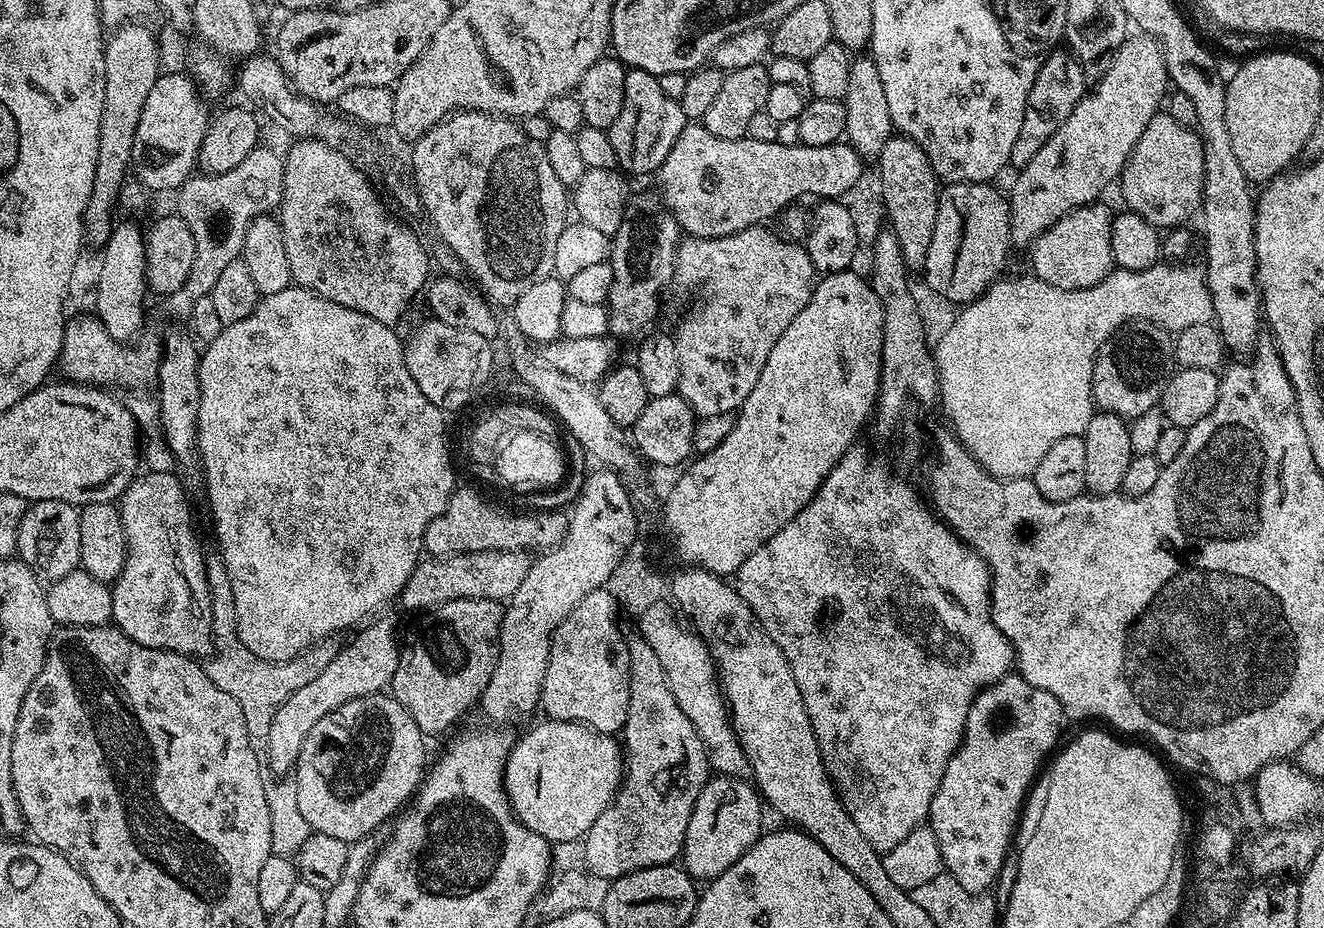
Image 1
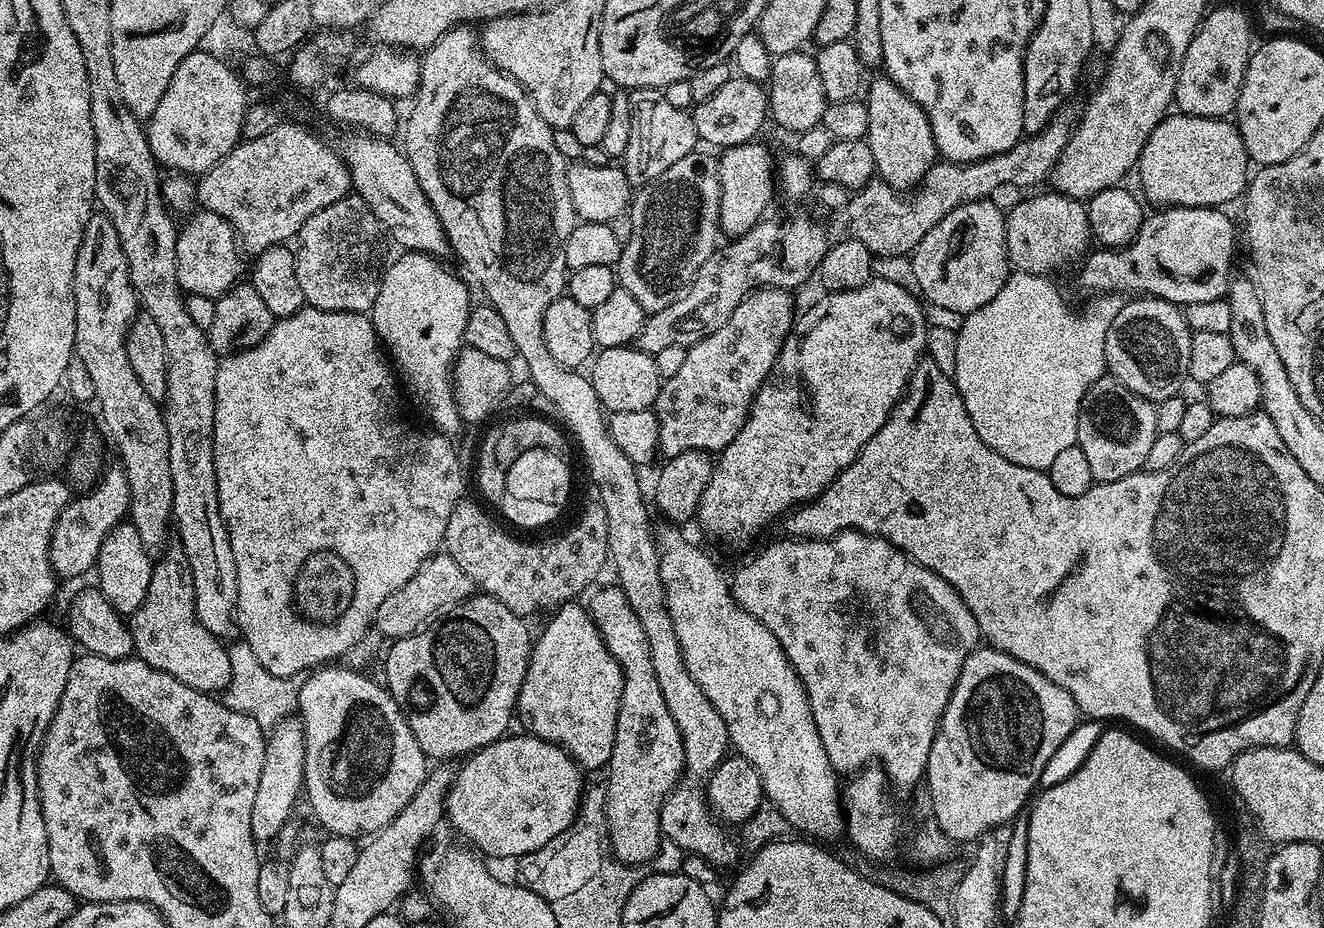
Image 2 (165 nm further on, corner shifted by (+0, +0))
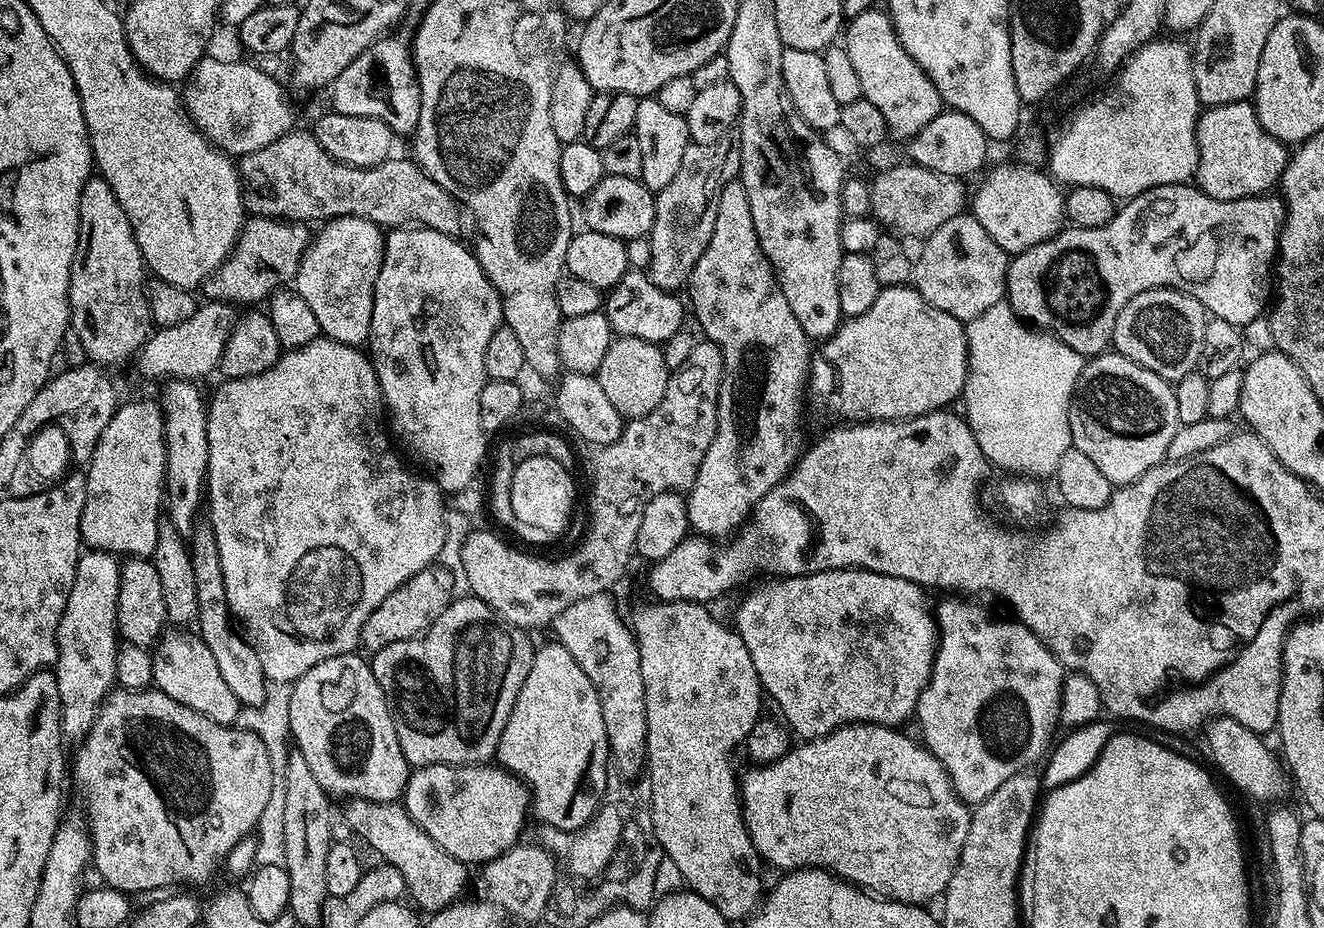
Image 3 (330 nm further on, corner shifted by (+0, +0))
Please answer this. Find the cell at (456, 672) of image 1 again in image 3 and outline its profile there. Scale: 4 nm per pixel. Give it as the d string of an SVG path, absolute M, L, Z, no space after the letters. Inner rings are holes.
M464 594L461 600L460 597L453 599L452 603L446 606L446 610L442 610L442 614L438 614L438 618L433 624L420 633L419 636L411 636L408 640L390 642L390 646L386 646L374 653L370 660L372 673L378 682L378 686L382 686L384 697L388 699L388 708L392 712L394 730L398 734L398 742L402 746L402 754L407 758L409 765L413 769L434 766L435 764L449 764L455 768L466 766L467 764L487 764L495 757L496 747L502 738L502 730L510 718L510 710L514 710L514 702L518 698L518 690L522 690L522 682L526 682L526 674L530 674L534 644L528 641L528 636L529 633L525 629L516 628L514 625L508 624L493 608L486 606L486 602L477 600L471 594Z

